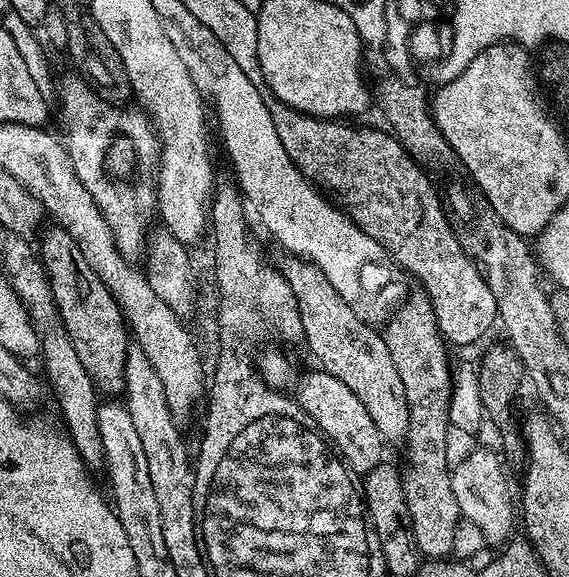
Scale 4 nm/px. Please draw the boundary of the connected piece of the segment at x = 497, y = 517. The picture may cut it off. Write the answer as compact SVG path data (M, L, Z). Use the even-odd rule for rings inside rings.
M476 448L468 460L464 460L450 472L452 492L456 492L458 513L480 528L485 541L502 544L511 537L510 529L516 526L516 506L510 503L510 486L502 471L503 459L497 449ZM499 458L499 459L498 459ZM510 534L510 535L509 535Z

